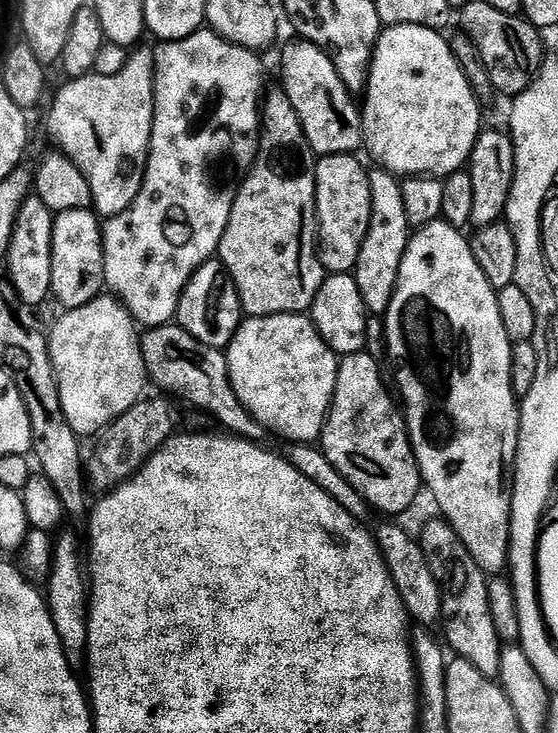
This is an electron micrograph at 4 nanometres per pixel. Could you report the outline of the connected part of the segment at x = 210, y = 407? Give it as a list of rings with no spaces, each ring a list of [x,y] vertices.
[[[175,323],[165,324],[163,328],[147,329],[140,336],[140,349],[144,355],[144,364],[147,366],[149,377],[154,381],[154,384],[160,388],[165,388],[168,392],[173,392],[173,394],[168,393],[173,397],[185,396],[194,407],[209,412],[224,427],[221,429],[227,430],[231,435],[242,440],[263,441],[262,438],[266,436],[266,430],[248,413],[248,408],[242,406],[242,402],[234,394],[232,383],[228,377],[228,365],[225,357],[222,355],[221,349],[219,352],[218,349],[212,347],[216,346],[195,340],[189,332],[184,331]]]

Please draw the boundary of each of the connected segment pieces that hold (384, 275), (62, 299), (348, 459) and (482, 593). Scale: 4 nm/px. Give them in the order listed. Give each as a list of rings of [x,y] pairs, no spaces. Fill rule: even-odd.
[[[376,170],[371,173],[372,181],[372,225],[368,228],[368,237],[362,242],[360,256],[356,260],[354,275],[360,284],[360,292],[365,301],[377,300],[380,306],[387,305],[394,291],[394,274],[400,271],[400,263],[410,239],[410,229],[406,210],[402,206],[401,181],[393,173]]]
[[[88,208],[55,213],[52,221],[52,291],[61,309],[80,308],[101,295],[104,282],[104,234],[97,213]]]
[[[355,352],[340,360],[336,386],[348,386],[348,390],[352,390],[358,396],[350,398],[348,412],[342,412],[342,406],[340,412],[332,408],[328,411],[328,419],[324,421],[322,431],[322,456],[336,467],[336,472],[343,480],[348,474],[356,474],[354,466],[350,464],[362,468],[364,474],[372,474],[372,470],[378,468],[404,468],[404,480],[352,480],[348,483],[365,505],[373,504],[378,511],[388,515],[385,517],[396,518],[399,512],[406,511],[415,502],[420,488],[422,492],[422,477],[416,456],[412,453],[412,442],[408,439],[405,417],[401,409],[399,412],[395,402],[388,397],[388,392],[384,389],[384,380],[380,377],[380,364],[370,352]]]
[[[435,518],[428,520],[418,532],[418,543],[424,551],[426,562],[434,574],[434,578],[442,578],[440,584],[440,619],[444,624],[443,639],[448,639],[447,647],[453,648],[455,655],[466,662],[474,662],[478,666],[480,658],[484,660],[484,673],[496,674],[500,670],[500,650],[502,641],[494,630],[494,618],[490,614],[490,598],[488,597],[489,577],[481,571],[478,562],[470,558],[466,546],[458,538],[458,534],[448,525],[447,520]]]

